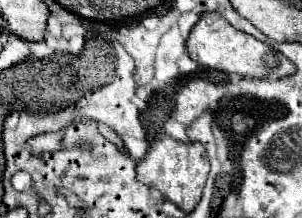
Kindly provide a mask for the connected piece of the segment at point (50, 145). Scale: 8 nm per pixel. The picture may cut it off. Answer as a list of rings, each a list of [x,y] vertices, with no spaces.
[[[64,130],[46,132],[46,134],[38,134],[38,136],[30,138],[28,146],[30,146],[30,150],[32,150],[34,156],[42,158],[42,154],[46,154],[46,152],[58,152],[58,150],[62,150],[62,140],[64,140]]]

